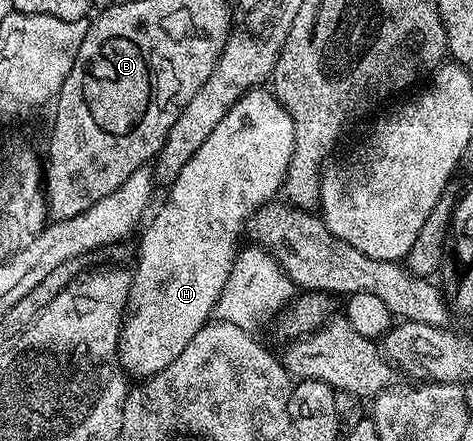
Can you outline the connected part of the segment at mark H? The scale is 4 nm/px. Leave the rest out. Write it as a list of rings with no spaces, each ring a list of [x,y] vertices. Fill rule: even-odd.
[[[257,88],[243,94],[236,101],[234,108],[230,108],[230,112],[226,112],[226,116],[222,116],[218,128],[214,128],[214,132],[210,132],[210,136],[206,136],[202,148],[198,148],[198,152],[194,152],[194,156],[190,156],[190,160],[186,160],[186,168],[182,168],[182,172],[178,172],[178,176],[167,187],[168,199],[161,204],[160,211],[156,215],[154,215],[155,213],[151,215],[152,223],[148,227],[146,227],[147,225],[143,227],[145,230],[144,235],[140,238],[140,251],[136,254],[136,270],[131,271],[132,283],[128,293],[128,303],[124,309],[124,322],[120,325],[120,367],[125,374],[136,380],[153,378],[158,372],[162,372],[162,368],[166,368],[166,364],[174,364],[174,360],[178,360],[182,348],[186,348],[186,344],[190,344],[190,340],[194,340],[197,332],[213,317],[216,302],[222,296],[222,288],[226,288],[226,280],[230,276],[232,266],[236,263],[236,255],[241,249],[240,233],[243,230],[245,233],[246,220],[251,219],[261,206],[268,205],[281,193],[284,177],[290,168],[290,160],[294,156],[295,143],[294,120],[290,120],[290,112],[286,112],[286,108],[277,100],[271,89]]]

